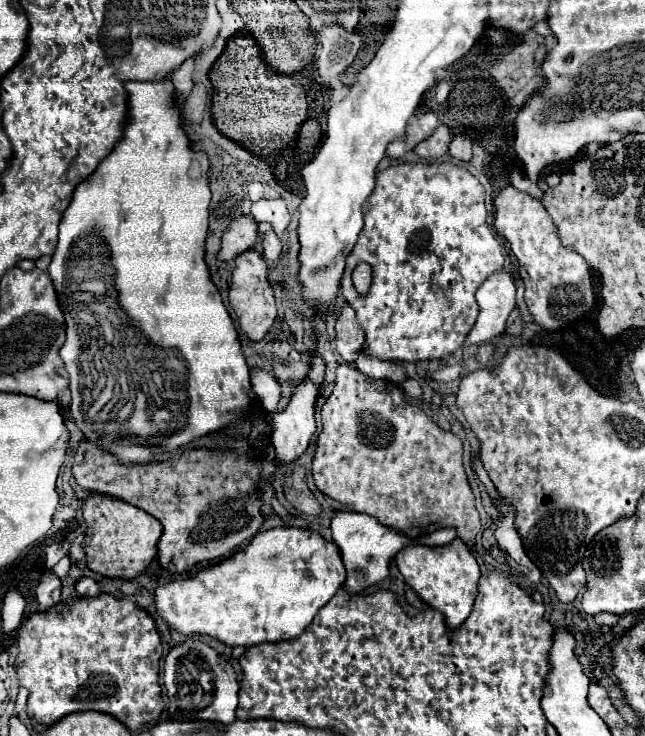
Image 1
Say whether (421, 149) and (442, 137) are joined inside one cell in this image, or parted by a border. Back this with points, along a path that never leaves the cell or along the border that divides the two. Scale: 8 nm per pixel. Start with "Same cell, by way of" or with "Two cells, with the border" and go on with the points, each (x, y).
Same cell, by way of (432, 143)

